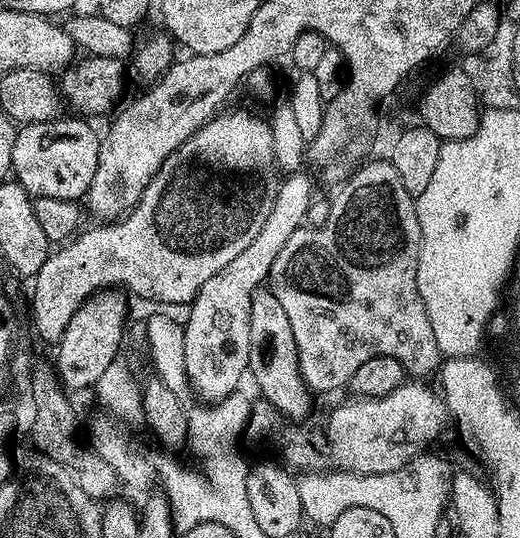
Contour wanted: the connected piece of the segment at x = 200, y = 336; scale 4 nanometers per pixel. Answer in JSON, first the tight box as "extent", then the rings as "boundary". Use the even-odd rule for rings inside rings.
{"extent":[183,172,315,404],"boundary":[[[293,172],[288,175],[289,178],[280,183],[277,187],[275,204],[267,216],[267,224],[259,228],[259,236],[227,264],[227,268],[219,268],[211,280],[206,280],[203,288],[194,296],[193,301],[188,303],[189,319],[184,319],[183,327],[185,335],[183,336],[183,348],[185,349],[187,380],[192,386],[192,393],[200,399],[202,403],[210,404],[224,400],[225,397],[242,389],[241,377],[247,374],[249,369],[249,349],[251,348],[251,300],[258,289],[266,285],[271,268],[275,264],[275,256],[279,256],[283,244],[291,240],[295,231],[302,229],[306,225],[305,217],[308,208],[315,199],[313,193],[313,182],[305,175],[305,172]]]}

